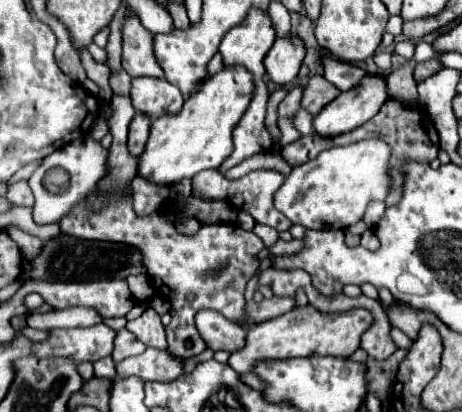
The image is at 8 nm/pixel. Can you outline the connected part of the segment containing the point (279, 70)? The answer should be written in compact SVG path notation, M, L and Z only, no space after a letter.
M299 38L275 40L275 44L271 46L271 50L263 60L269 80L279 86L293 82L303 58L305 58L305 46Z

